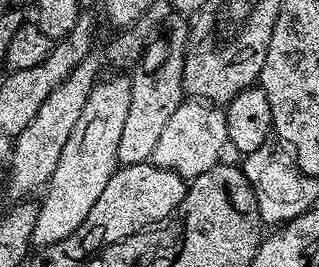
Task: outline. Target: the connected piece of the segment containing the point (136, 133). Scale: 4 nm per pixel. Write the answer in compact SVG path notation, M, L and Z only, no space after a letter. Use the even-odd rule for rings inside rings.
M186 28L179 29L171 37L171 50L155 77L155 85L132 84L129 95L129 112L125 119L125 128L121 130L121 143L117 143L117 159L120 166L141 165L150 162L153 147L157 147L157 139L161 139L161 131L165 131L165 123L173 116L173 111L185 99L183 92L183 65L188 60Z

